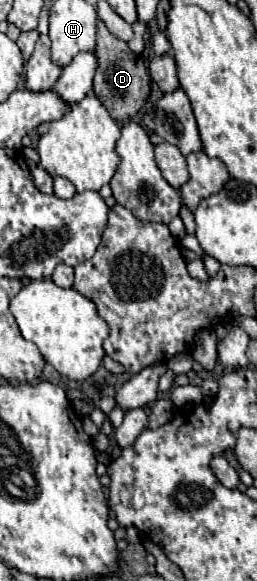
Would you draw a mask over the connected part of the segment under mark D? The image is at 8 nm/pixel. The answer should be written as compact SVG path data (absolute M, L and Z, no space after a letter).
M98 20L98 40L94 54L98 58L98 68L94 74L94 92L98 100L106 106L114 120L126 122L126 118L134 118L150 94L150 74L144 60L134 54L124 40L112 36L102 20Z

